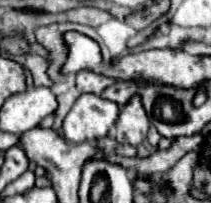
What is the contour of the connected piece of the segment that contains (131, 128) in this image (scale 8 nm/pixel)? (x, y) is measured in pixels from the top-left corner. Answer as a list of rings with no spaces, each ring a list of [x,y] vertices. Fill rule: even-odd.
[[[137,94],[125,106],[121,106],[115,128],[117,128],[115,138],[119,144],[137,146],[145,140],[147,130],[149,130],[149,120],[141,104],[141,98]]]

